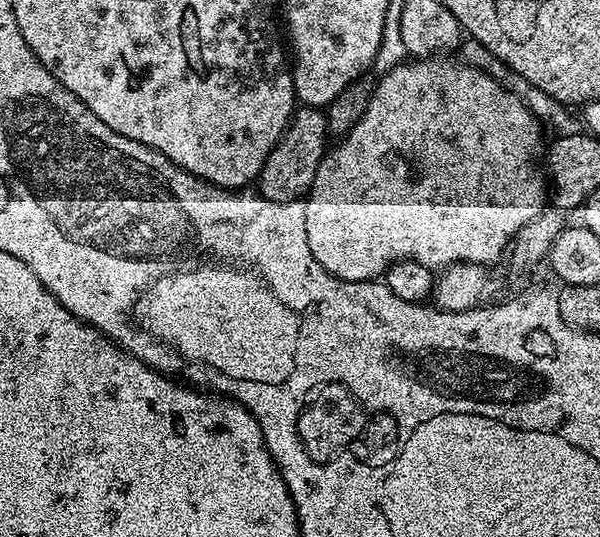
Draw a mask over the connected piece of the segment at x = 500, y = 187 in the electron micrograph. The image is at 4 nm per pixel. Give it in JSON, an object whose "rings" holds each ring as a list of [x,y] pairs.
{"rings":[[[435,55],[431,56],[429,59],[410,59],[401,65],[395,66],[390,73],[381,74],[380,80],[382,81],[379,85],[375,84],[373,86],[370,102],[368,107],[364,111],[362,118],[351,127],[350,132],[345,134],[341,138],[342,141],[338,146],[331,148],[322,159],[319,165],[319,169],[315,173],[315,181],[312,183],[309,194],[305,198],[306,203],[306,230],[308,231],[308,247],[312,247],[312,255],[316,255],[316,259],[322,267],[324,267],[332,276],[339,277],[345,281],[373,281],[375,279],[381,278],[385,274],[386,270],[394,264],[395,261],[415,261],[416,263],[424,263],[430,269],[435,271],[441,270],[443,267],[452,266],[458,262],[466,262],[468,264],[493,266],[493,261],[498,261],[502,257],[502,252],[507,252],[508,246],[513,242],[517,233],[520,231],[525,224],[530,221],[537,222],[539,220],[538,212],[542,209],[542,204],[548,201],[548,181],[544,176],[542,178],[542,173],[537,169],[534,164],[538,161],[538,152],[542,149],[542,131],[544,132],[543,126],[540,124],[539,119],[537,119],[529,109],[526,108],[525,103],[521,98],[514,92],[507,91],[505,88],[503,90],[492,78],[486,73],[481,73],[478,69],[473,69],[470,65],[461,65],[458,61],[445,61],[445,56]]]}

